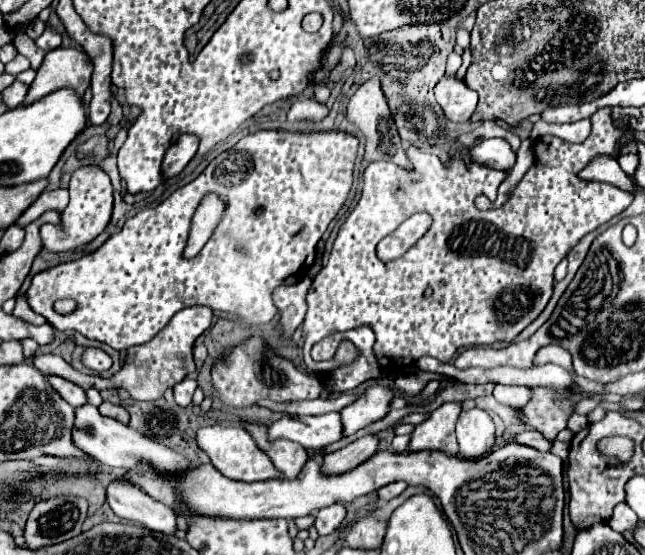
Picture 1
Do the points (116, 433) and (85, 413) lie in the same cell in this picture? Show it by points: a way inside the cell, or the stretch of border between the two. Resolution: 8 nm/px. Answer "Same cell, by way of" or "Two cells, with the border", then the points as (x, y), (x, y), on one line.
Same cell, by way of (100, 427)

